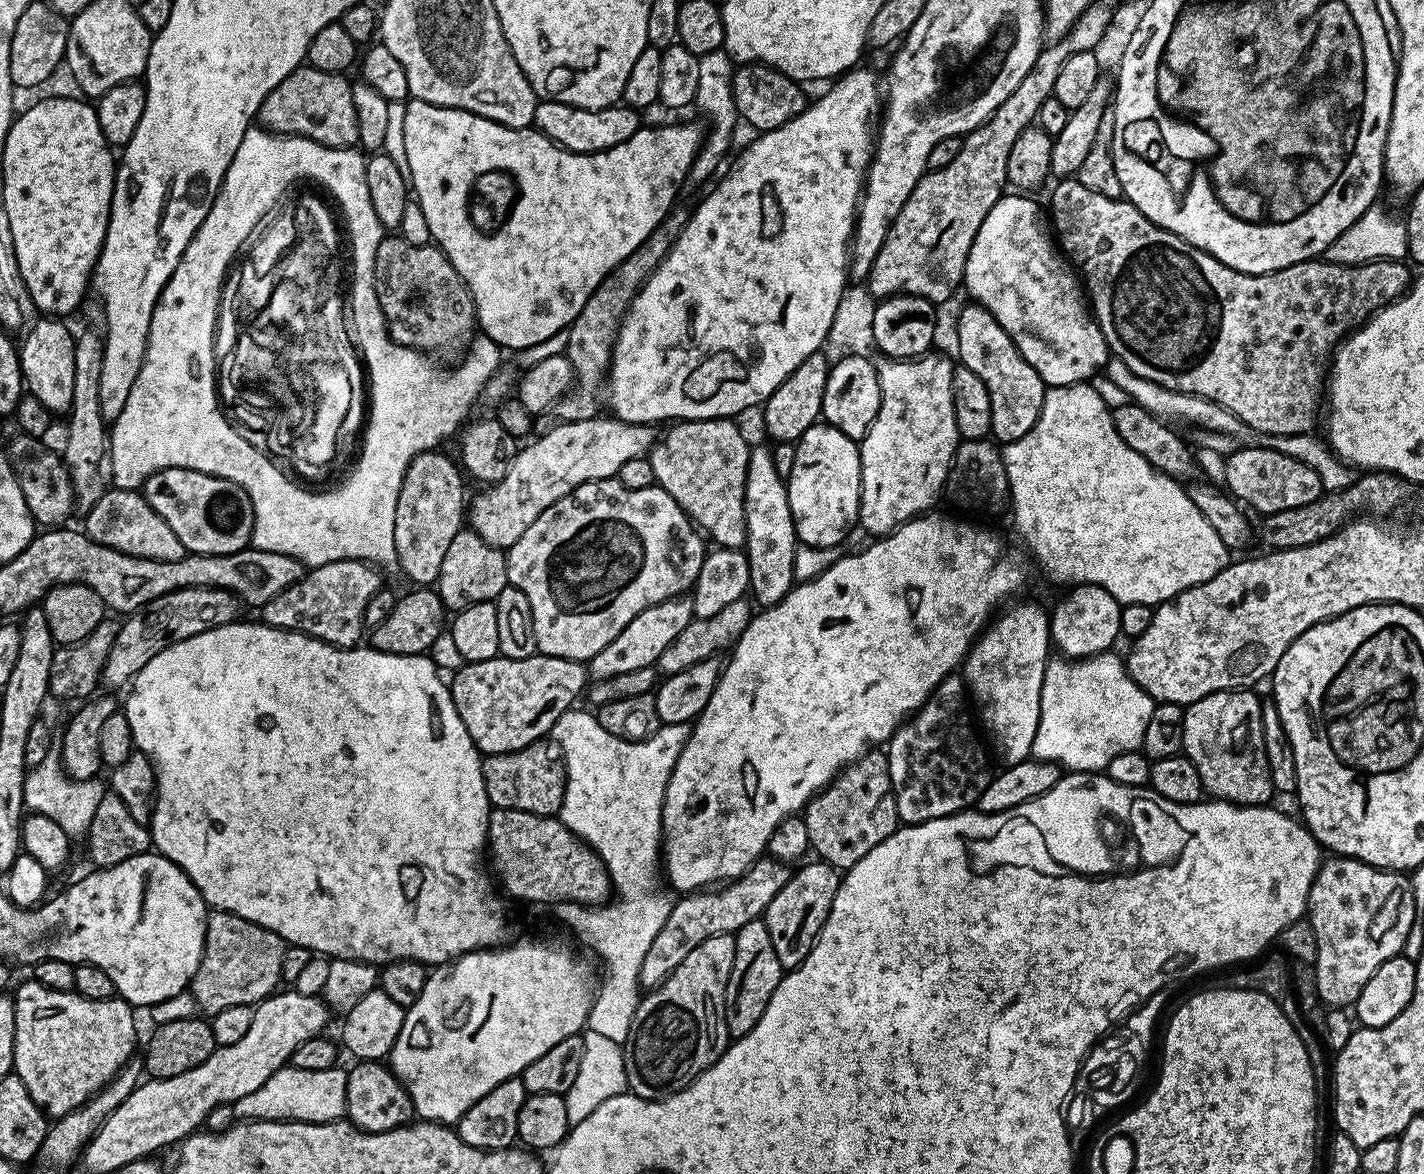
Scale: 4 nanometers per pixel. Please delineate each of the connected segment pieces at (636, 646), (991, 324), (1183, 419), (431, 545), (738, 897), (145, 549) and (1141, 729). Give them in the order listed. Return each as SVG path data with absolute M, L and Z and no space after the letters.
M688 598L658 602L642 610L642 614L638 614L634 622L630 622L630 626L626 626L626 630L622 630L614 642L610 642L610 646L602 646L602 650L598 650L598 654L587 661L591 679L605 680L614 678L614 674L630 674L630 670L653 667L659 661L662 650L666 650L666 646L670 646L670 642L674 642L674 638L678 638L686 626L690 626L693 618L692 602Z
M968 302L961 310L956 320L956 348L960 351L959 363L974 370L986 386L986 394L990 394L991 435L1001 445L1013 444L1031 430L1034 422L1038 422L1046 391L1044 379L1037 374L1034 366L1030 366L1030 362L1026 362L1026 358L1022 358L1010 334L998 326L994 314L981 304Z
M1109 355L1106 365L1107 372L1109 382L1118 391L1125 392L1128 395L1125 397L1131 403L1150 410L1150 414L1154 414L1159 420L1171 422L1176 426L1181 426L1180 424L1197 424L1198 427L1205 428L1208 432L1218 432L1238 438L1240 440L1238 441L1239 443L1257 448L1272 449L1276 453L1286 454L1287 457L1294 458L1295 461L1310 466L1318 474L1319 481L1322 482L1324 491L1327 493L1340 492L1342 489L1351 486L1358 478L1357 471L1345 464L1343 460L1338 459L1336 453L1327 443L1321 437L1320 439L1316 438L1316 435L1313 433L1304 433L1302 435L1268 435L1265 432L1258 432L1246 426L1232 411L1218 406L1212 400L1163 388L1162 386L1158 386L1158 382L1150 382L1146 378L1134 374L1134 370L1130 370L1130 366L1126 366L1126 362L1122 362L1122 358L1114 355Z
M433 450L412 459L402 478L398 510L394 510L394 546L398 568L416 586L435 585L442 570L442 558L446 558L446 549L450 547L450 542L454 542L454 534L461 532L466 524L465 477L457 461L442 453Z
M761 858L749 866L743 876L725 883L719 890L697 890L681 895L673 903L666 918L666 926L658 930L658 938L654 938L654 943L642 962L641 989L657 988L680 965L682 958L686 958L686 954L690 954L694 946L702 946L706 938L718 934L734 934L739 928L746 926L746 922L761 919L774 894L778 894L778 890L786 886L789 875L790 868L785 861Z
M109 487L94 502L94 506L83 517L83 531L94 542L102 546L110 546L110 550L118 550L122 554L130 554L134 558L150 558L158 562L178 562L186 553L178 534L170 530L166 518L146 502L139 491L131 488Z
M1106 651L1087 658L1049 659L1042 678L1038 734L1034 734L1032 743L1035 759L1058 764L1061 769L1073 772L1100 772L1107 769L1110 758L1123 752L1135 752L1143 745L1154 701L1132 680L1125 661L1112 655L1111 651Z

